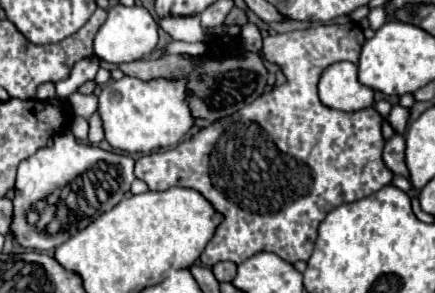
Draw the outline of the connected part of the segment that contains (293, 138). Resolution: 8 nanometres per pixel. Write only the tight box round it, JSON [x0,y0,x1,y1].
[136,24,394,266]

